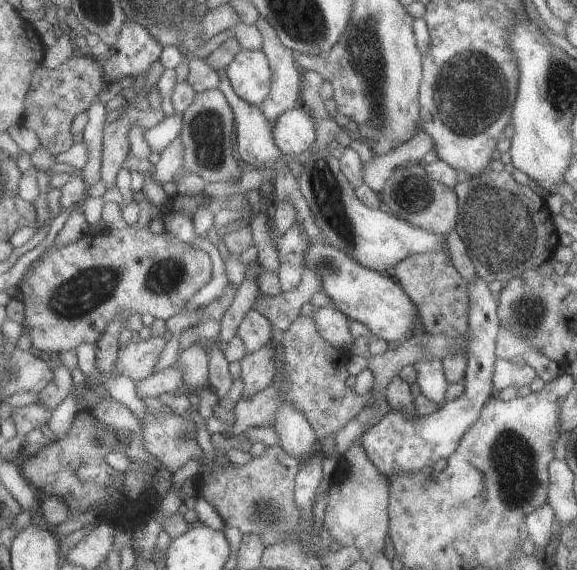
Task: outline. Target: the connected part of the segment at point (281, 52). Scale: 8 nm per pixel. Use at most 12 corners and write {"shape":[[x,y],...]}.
{"shape":[[259,16],[262,49],[273,74],[260,106],[273,128],[300,105],[302,77],[296,52]]}

